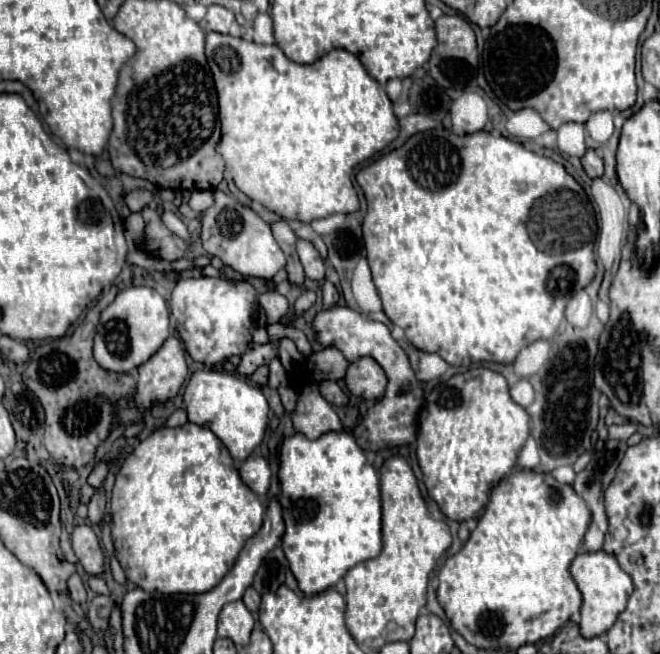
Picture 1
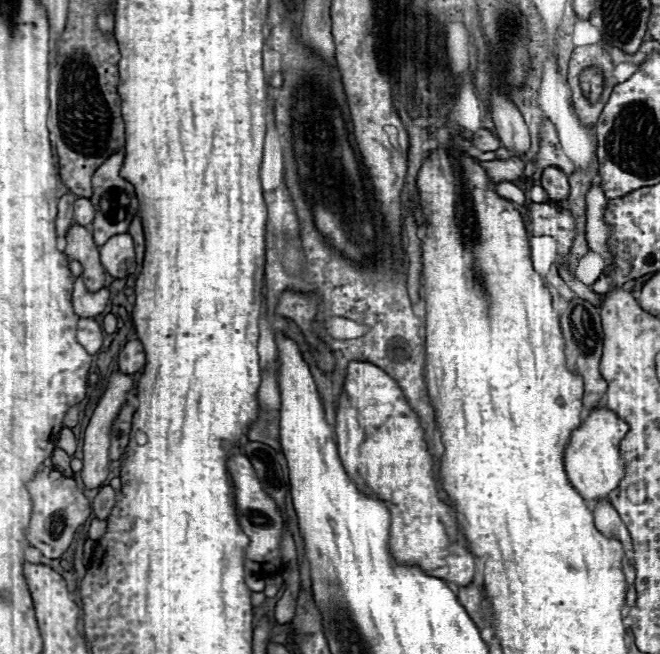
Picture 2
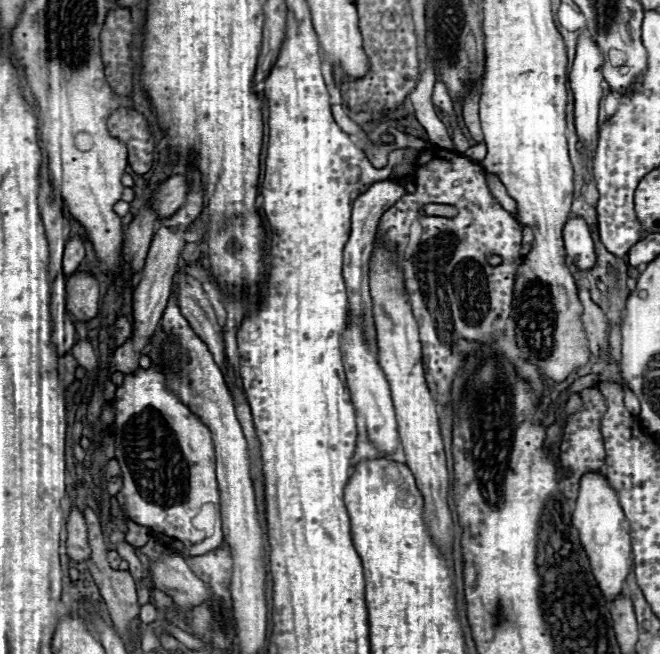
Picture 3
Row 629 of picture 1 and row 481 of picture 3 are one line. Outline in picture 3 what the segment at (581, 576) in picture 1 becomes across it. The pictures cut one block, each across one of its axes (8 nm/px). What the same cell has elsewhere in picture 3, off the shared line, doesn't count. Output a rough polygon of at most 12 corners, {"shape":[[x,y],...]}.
{"shape":[[586,472],[572,524],[608,600],[628,576],[630,526],[616,490]]}

